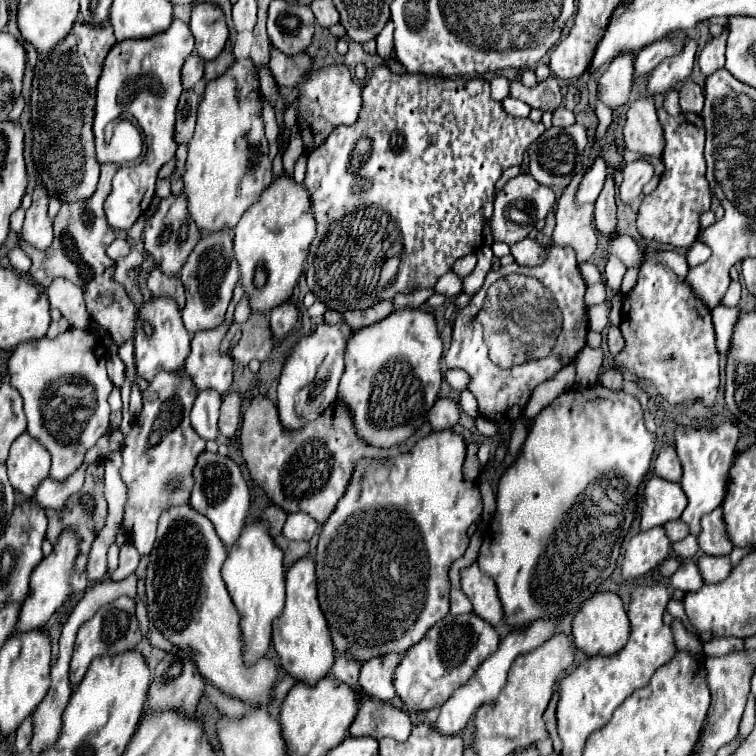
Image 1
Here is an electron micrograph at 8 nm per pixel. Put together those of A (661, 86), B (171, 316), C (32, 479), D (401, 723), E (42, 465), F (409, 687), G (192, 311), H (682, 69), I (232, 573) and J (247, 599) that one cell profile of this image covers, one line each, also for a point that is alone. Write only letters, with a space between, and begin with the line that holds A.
A H
B
C E
D
F
G
I J

